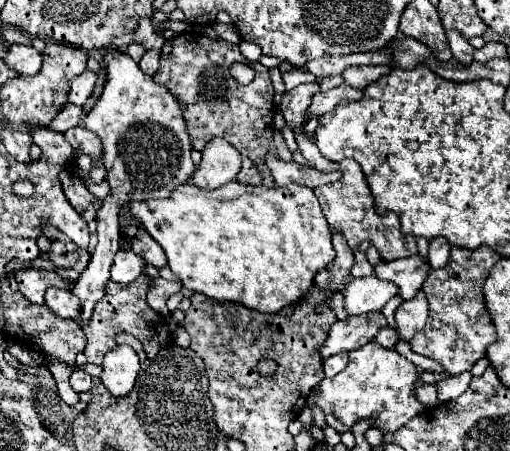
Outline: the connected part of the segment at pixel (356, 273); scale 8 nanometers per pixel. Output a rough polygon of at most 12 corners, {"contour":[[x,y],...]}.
{"contour":[[354,251],[354,278],[374,275],[364,253]]}

